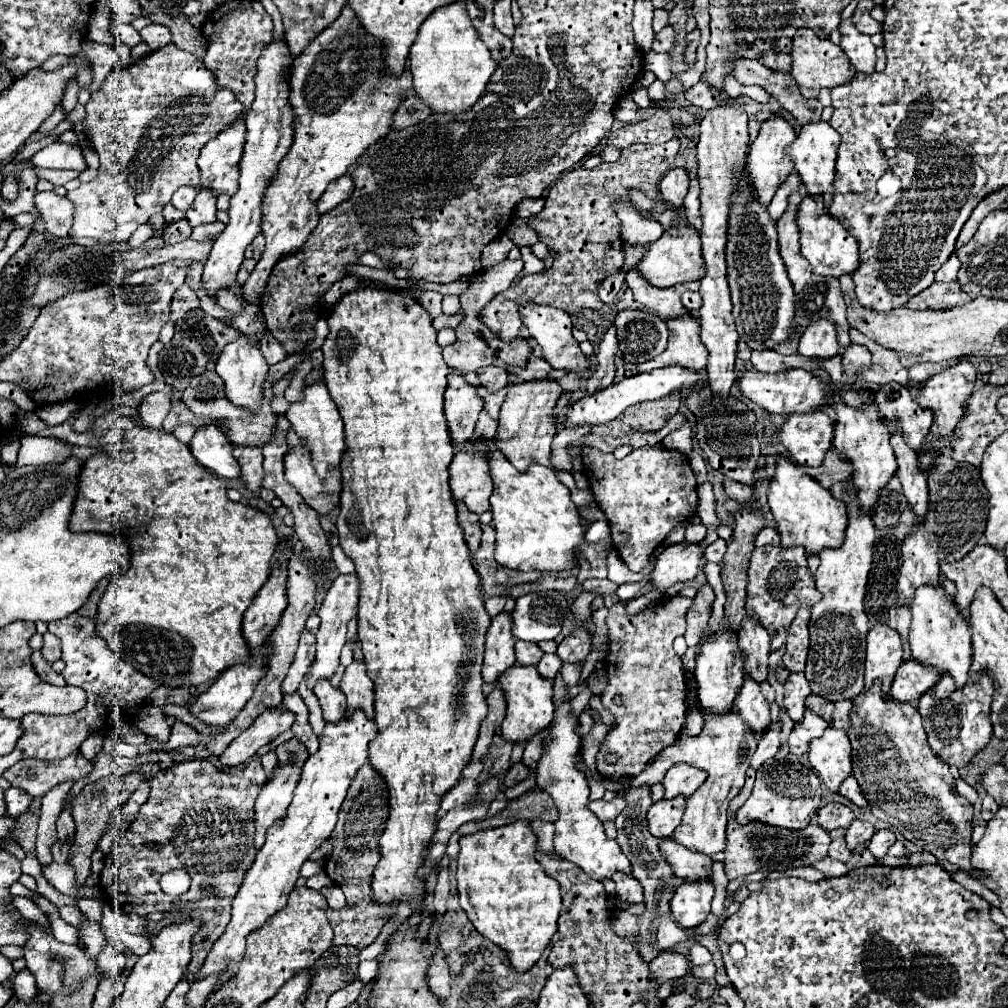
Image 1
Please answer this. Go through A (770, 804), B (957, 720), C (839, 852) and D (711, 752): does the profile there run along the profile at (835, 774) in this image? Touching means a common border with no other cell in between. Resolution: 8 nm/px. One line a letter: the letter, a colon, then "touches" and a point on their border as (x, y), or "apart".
A: touches (816, 774)
B: apart
C: apart
D: apart

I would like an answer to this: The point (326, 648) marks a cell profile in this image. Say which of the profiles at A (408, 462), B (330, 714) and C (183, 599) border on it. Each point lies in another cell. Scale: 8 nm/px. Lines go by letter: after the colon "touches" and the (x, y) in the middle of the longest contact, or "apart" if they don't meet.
A: touches (359, 592)
B: touches (320, 678)
C: apart

